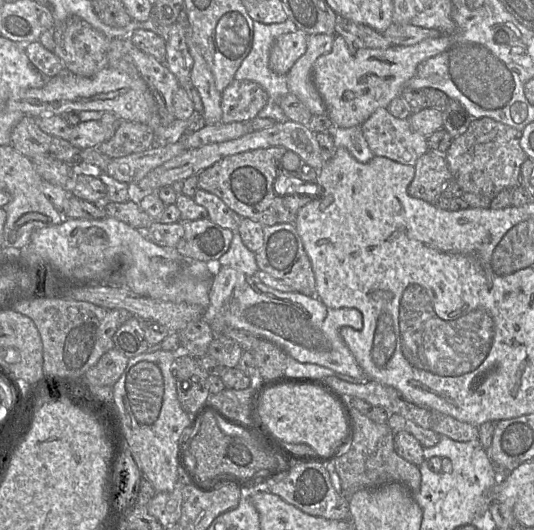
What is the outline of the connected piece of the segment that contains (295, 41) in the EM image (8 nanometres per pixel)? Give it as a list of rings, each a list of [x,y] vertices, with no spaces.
[[[299,29],[279,36],[270,51],[269,68],[276,74],[286,75],[306,52],[307,39],[308,35]]]

